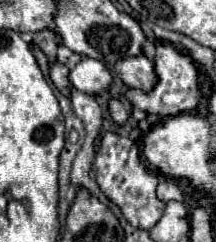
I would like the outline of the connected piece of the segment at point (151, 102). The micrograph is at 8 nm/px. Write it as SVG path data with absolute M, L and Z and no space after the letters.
M156 45L156 57L154 57L154 73L156 73L156 85L152 91L144 93L140 89L128 89L126 99L132 103L132 107L158 115L158 117L172 117L182 111L192 111L200 103L200 87L198 87L198 67L190 55L180 53L172 45Z

